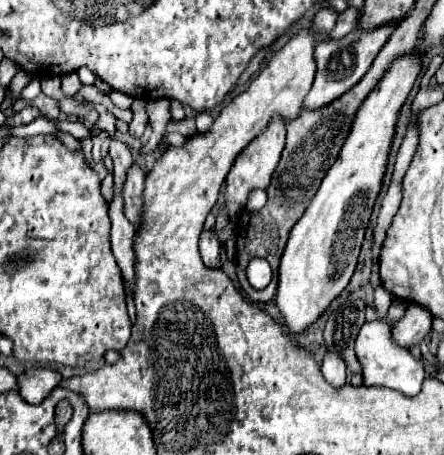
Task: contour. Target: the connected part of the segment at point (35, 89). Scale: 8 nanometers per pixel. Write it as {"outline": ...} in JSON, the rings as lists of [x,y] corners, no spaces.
{"outline":[[[37,77],[32,78],[29,84],[22,90],[21,98],[32,100],[41,93],[40,79]]]}

